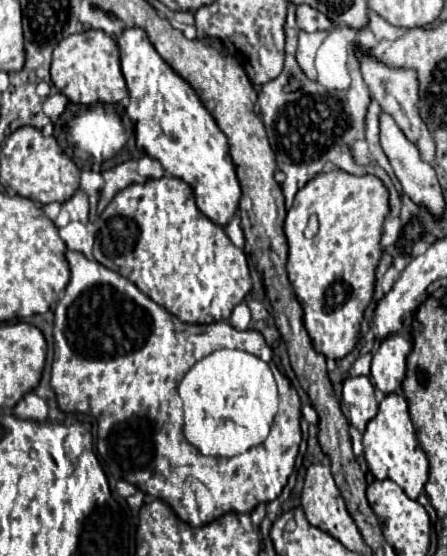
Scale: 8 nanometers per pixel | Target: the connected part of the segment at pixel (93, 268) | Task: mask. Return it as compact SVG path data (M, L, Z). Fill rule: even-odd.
M66 251L66 259L70 263L72 277L64 291L64 297L56 303L54 309L54 363L50 385L56 393L62 411L90 413L98 419L98 453L108 473L114 479L126 479L140 491L166 501L174 509L174 513L192 527L206 525L230 511L250 513L258 503L274 501L282 493L290 473L294 471L298 445L302 441L302 413L300 397L286 379L286 375L282 375L280 359L266 345L264 337L252 329L238 331L226 321L210 325L182 323L178 317L168 313L158 303L154 303L148 295L144 295L134 283L130 283L120 273L96 261L88 261L84 259L84 255L76 251ZM218 349L248 351L266 361L274 371L280 393L280 407L274 417L268 439L236 457L206 457L200 451L196 451L194 445L188 443L182 431L182 399L178 395L178 383L194 367L196 361L208 357Z

